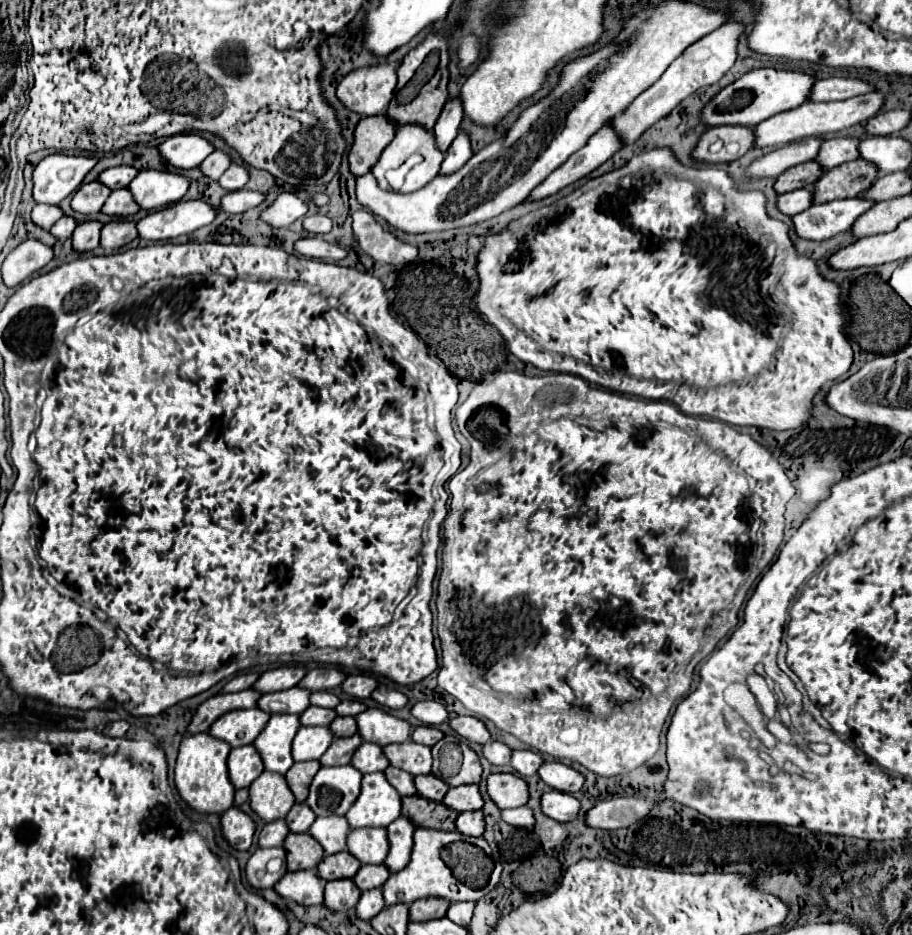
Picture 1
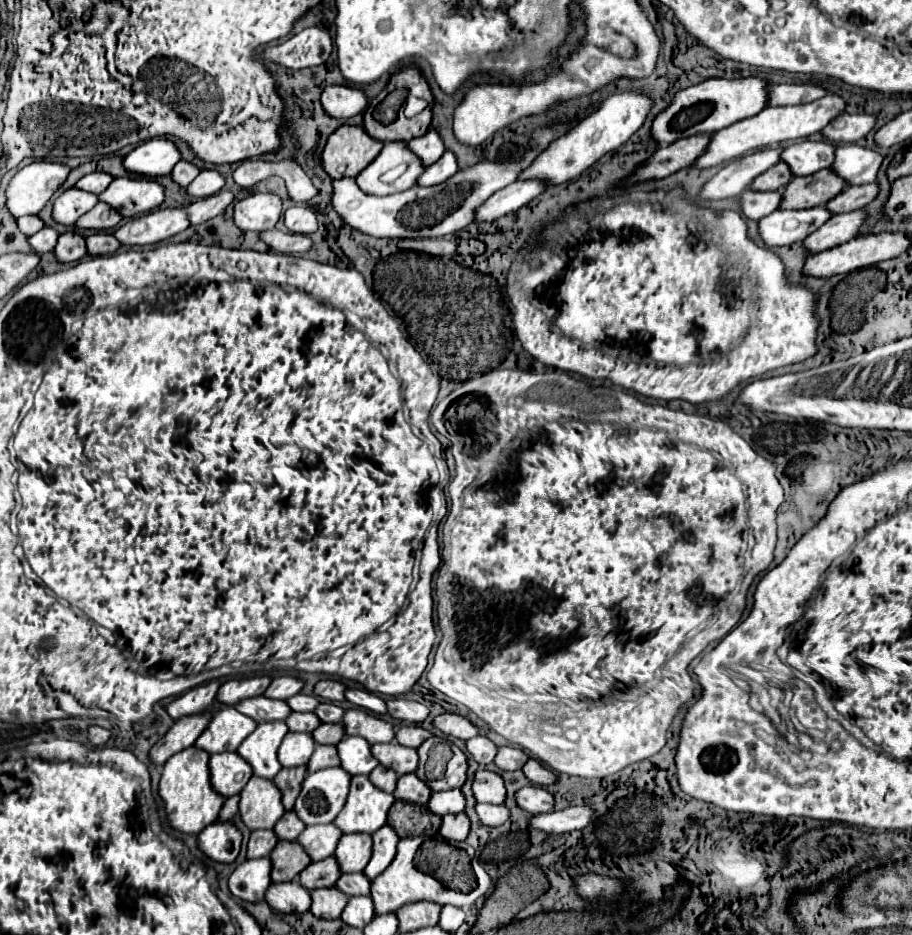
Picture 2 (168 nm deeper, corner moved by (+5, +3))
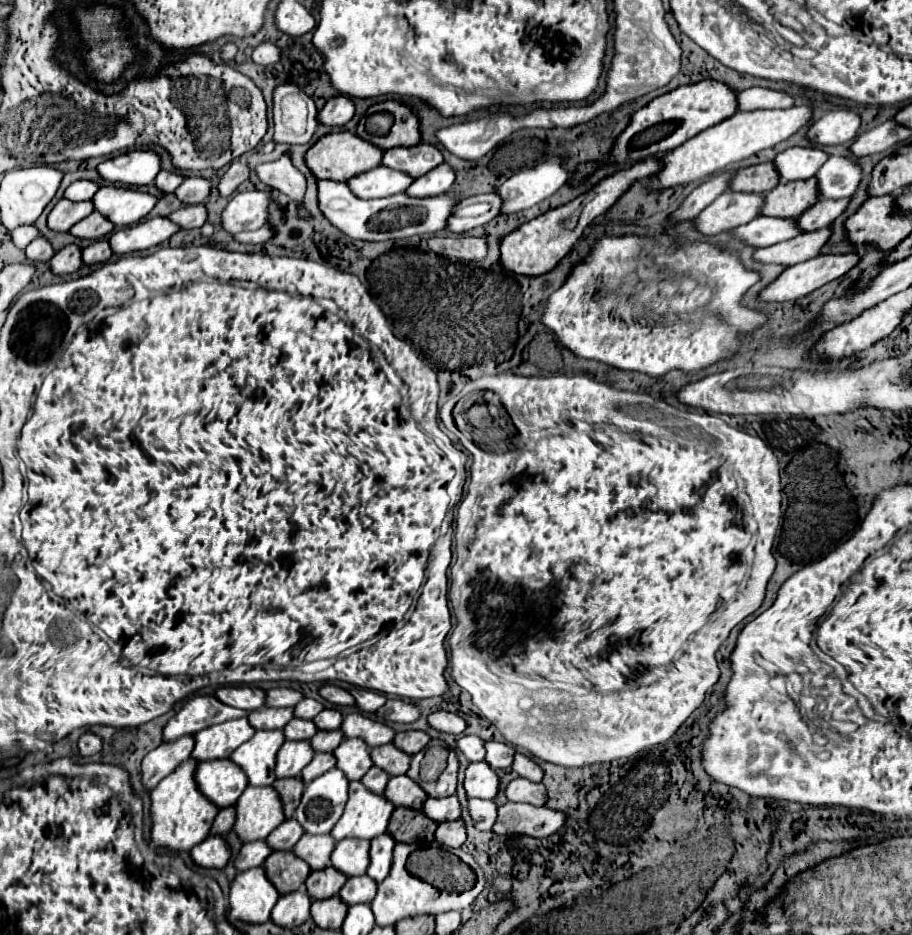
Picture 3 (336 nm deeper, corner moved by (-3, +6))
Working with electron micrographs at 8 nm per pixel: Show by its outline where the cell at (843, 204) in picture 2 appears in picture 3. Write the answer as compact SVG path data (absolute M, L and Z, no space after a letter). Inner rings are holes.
M836 199L836 201L818 201L814 203L808 211L804 211L798 219L796 219L796 227L802 233L810 233L810 231L818 231L828 227L848 205L848 199Z

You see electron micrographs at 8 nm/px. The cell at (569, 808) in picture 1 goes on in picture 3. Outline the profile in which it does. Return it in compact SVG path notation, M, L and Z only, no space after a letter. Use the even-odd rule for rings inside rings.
M522 777L510 781L506 785L506 799L508 801L520 801L530 805L544 805L546 803L546 787L542 783L526 781Z

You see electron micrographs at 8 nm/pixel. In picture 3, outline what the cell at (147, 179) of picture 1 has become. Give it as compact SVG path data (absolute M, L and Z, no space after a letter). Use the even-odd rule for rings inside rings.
M100 187L92 197L94 211L112 221L116 227L134 225L144 219L156 205L156 197L130 187Z

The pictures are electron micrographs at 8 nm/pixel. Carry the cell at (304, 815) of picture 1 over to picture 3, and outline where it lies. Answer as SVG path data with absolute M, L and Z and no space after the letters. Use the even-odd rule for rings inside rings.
M288 819L282 825L278 825L268 837L266 843L270 843L272 851L292 851L292 847L298 843L298 839L304 835L302 827L298 827L296 819Z

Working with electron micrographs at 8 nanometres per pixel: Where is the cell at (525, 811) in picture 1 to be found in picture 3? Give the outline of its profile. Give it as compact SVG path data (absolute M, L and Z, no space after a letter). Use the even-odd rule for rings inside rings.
M468 799L468 811L474 821L474 827L480 831L490 831L490 823L494 823L494 811L498 807L492 801L484 799Z

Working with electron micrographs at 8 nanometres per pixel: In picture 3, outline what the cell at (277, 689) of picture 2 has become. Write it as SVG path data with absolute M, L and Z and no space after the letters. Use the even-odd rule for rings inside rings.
M274 687L266 691L266 707L296 707L302 697L304 695L292 687Z

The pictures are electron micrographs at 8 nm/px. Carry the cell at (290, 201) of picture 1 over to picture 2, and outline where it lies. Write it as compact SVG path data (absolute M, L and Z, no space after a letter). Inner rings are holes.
M256 192L234 204L234 222L242 230L272 230L282 216L282 198L270 192Z

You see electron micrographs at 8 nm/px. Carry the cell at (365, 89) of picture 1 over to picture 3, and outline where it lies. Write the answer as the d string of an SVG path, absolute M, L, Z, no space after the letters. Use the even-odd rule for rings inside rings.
M332 97L328 103L318 111L318 123L328 127L342 127L346 125L354 115L354 103L346 97Z

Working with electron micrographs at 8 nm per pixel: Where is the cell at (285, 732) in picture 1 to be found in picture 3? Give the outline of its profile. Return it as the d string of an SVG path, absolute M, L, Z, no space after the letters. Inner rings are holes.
M256 731L254 737L246 743L242 743L234 755L230 755L228 759L232 763L236 763L248 777L248 785L254 785L254 787L268 787L274 783L276 775L274 775L274 755L278 753L278 749L282 747L284 743L284 735L282 731Z

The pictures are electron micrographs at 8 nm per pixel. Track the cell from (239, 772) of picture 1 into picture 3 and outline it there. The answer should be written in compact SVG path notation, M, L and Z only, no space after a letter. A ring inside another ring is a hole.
M218 759L218 763L198 763L194 781L198 791L204 793L218 809L234 805L248 787L246 775L228 759Z

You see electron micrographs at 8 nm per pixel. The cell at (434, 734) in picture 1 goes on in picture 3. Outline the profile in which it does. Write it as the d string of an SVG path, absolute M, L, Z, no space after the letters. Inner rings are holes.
M404 731L404 733L396 733L392 743L408 755L416 755L418 751L422 751L428 745L428 741L430 741L430 737L424 731Z

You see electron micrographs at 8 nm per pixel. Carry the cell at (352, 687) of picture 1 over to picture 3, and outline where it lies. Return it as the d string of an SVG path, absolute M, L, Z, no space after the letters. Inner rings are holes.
M324 685L324 687L320 687L318 693L334 705L354 705L354 697L346 689L336 687L336 685Z

